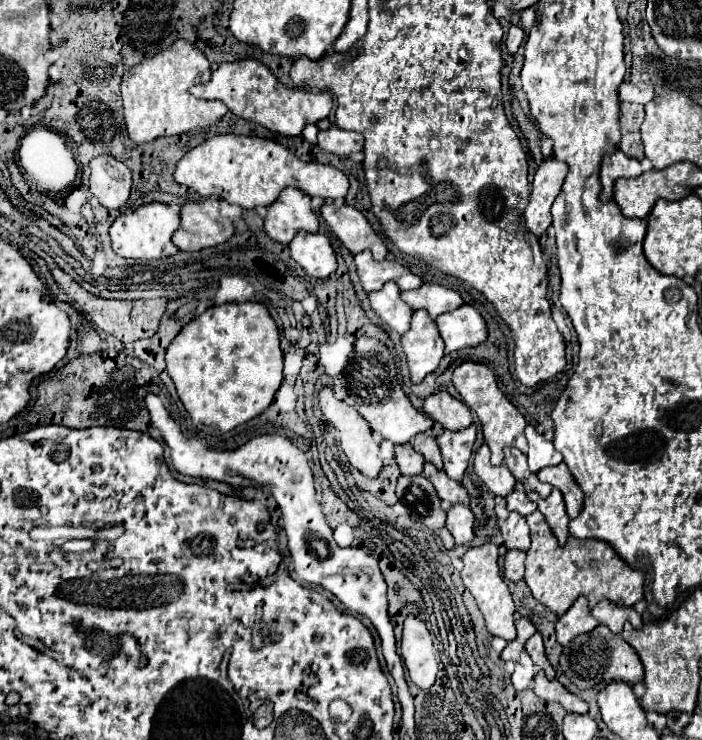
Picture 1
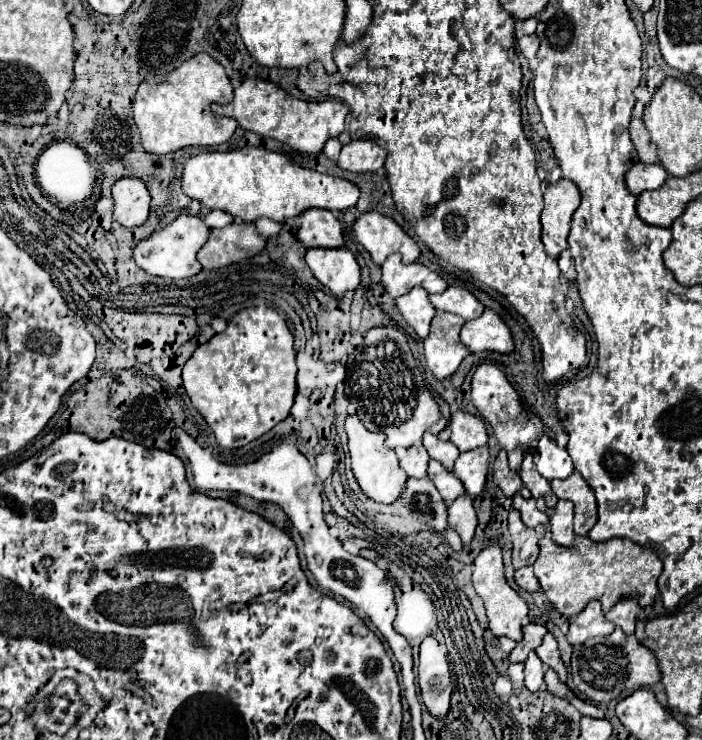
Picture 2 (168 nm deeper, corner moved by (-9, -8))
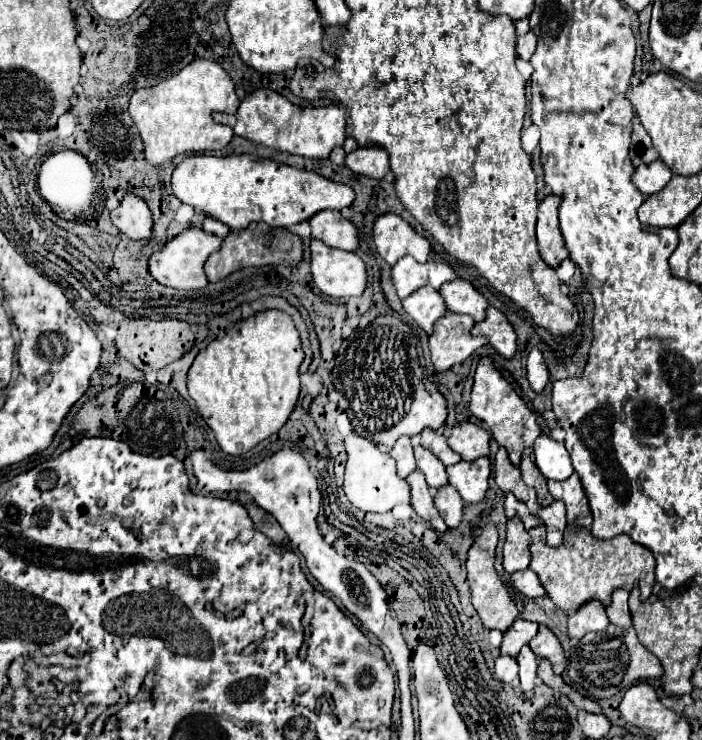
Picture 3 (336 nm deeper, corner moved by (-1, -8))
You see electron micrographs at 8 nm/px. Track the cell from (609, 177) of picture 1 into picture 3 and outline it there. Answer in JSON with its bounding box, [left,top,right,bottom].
[634,161,674,195]

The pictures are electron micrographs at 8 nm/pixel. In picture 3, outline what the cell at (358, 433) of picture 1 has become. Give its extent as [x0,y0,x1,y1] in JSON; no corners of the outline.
[344,435,410,513]

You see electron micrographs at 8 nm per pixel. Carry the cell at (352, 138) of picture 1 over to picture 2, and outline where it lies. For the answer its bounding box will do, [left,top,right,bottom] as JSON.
[338,139,386,173]

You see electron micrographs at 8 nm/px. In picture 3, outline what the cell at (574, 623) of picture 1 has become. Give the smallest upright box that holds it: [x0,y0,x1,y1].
[568,599,610,639]

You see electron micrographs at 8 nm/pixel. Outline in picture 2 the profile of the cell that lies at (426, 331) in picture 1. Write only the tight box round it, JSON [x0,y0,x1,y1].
[424,313,468,381]

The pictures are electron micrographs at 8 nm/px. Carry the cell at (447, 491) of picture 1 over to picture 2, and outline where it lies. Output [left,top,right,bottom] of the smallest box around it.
[428,461,466,503]

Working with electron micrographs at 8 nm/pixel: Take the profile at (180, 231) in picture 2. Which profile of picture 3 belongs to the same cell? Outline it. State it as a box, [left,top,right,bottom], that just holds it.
[150,227,222,291]

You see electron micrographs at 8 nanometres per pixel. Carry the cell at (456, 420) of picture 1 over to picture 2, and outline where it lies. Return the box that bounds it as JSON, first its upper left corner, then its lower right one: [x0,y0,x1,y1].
[450,411,488,451]

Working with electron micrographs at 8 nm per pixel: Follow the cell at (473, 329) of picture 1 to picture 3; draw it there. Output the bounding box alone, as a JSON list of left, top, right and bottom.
[472,307,516,359]

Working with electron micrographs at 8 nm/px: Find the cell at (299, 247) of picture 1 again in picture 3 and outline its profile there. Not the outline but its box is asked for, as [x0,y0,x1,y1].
[310,239,368,299]

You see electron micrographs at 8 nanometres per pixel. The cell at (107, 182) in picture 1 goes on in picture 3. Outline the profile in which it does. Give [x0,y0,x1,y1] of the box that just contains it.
[110,193,152,241]

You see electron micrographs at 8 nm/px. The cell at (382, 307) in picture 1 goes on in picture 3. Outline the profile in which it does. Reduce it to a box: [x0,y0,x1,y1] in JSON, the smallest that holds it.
[402,287,448,333]

